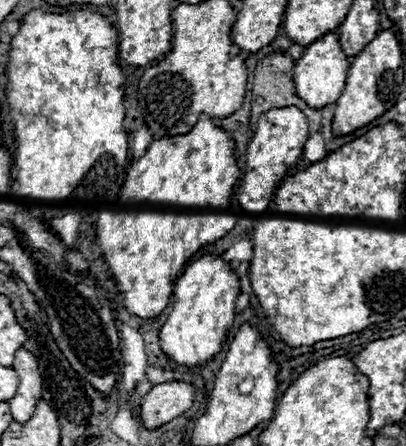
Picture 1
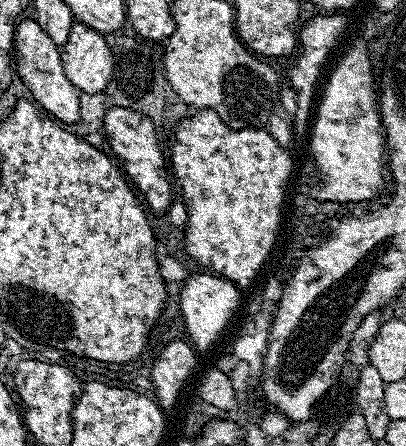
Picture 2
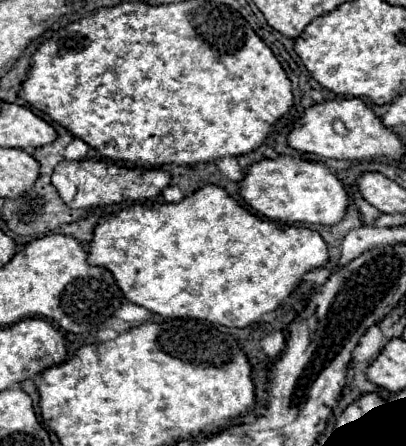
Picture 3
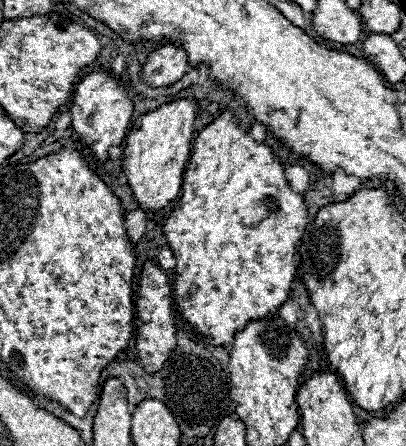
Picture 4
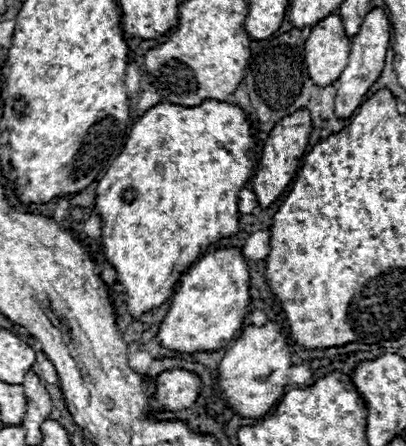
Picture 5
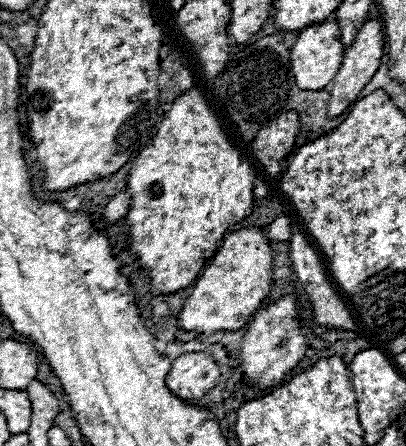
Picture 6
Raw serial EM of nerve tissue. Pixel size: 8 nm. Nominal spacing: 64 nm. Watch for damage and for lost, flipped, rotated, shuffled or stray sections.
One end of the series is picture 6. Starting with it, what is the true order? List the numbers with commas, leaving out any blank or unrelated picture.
6, 4, 5, 2, 3, 1

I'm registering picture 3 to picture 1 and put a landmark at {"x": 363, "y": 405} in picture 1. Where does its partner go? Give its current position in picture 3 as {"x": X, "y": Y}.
{"x": 334, "y": 11}

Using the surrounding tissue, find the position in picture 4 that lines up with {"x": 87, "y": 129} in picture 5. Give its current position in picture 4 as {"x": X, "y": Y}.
{"x": 340, "y": 258}

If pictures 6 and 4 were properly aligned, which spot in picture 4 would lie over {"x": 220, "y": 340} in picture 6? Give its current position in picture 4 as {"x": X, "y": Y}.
{"x": 149, "y": 106}

